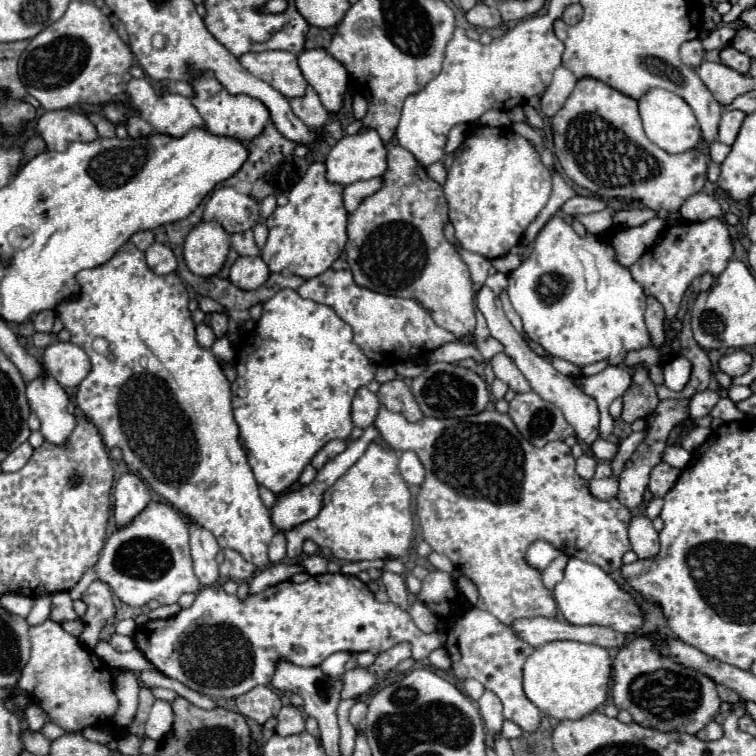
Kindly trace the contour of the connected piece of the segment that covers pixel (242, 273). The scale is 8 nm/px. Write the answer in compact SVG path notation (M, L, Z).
M240 256L230 268L230 282L242 290L254 290L266 282L268 274L268 266L260 256Z

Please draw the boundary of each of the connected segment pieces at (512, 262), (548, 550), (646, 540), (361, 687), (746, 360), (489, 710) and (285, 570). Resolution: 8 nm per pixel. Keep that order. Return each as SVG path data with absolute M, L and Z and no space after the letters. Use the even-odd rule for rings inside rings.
M506 254L492 259L491 263L497 271L508 274L511 270L517 268L521 264L521 261L518 256L508 256L508 254Z
M538 540L538 542L534 542L534 544L528 548L528 552L526 552L526 560L528 560L528 564L530 564L532 568L544 570L544 568L546 568L558 554L560 554L560 550L554 548L550 542L542 542L542 540Z
M638 516L632 518L630 522L630 544L632 550L636 552L636 556L640 560L644 558L654 558L660 552L660 540L658 540L658 532L652 526L652 520L646 516Z
M354 668L354 670L348 670L344 676L342 676L342 682L344 682L344 688L340 692L340 700L348 700L348 698L354 698L354 696L360 696L364 692L368 692L374 682L376 682L376 676L370 674L366 668Z
M738 350L738 352L732 352L732 354L726 354L720 358L718 366L722 372L726 372L728 376L740 376L744 374L752 364L752 356L744 350Z
M484 690L482 698L478 700L478 708L480 708L480 714L482 714L484 724L486 724L486 728L490 730L490 734L500 732L502 722L504 722L504 718L502 718L502 704L500 704L500 698L498 698L494 692Z
M272 564L268 568L264 568L262 572L258 572L252 580L250 580L250 592L256 594L256 592L262 592L264 588L272 586L272 584L278 584L278 582L284 582L284 580L290 580L296 572L302 572L300 566L296 564Z

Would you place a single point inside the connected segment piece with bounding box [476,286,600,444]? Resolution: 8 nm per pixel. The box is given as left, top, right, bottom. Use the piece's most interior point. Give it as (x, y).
(581, 412)

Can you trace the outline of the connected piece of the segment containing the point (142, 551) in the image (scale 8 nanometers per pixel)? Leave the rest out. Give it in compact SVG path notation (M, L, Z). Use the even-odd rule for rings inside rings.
M150 502L130 524L118 528L112 536L106 538L100 560L84 573L70 590L70 596L74 600L81 599L92 580L106 582L112 592L130 606L142 606L150 600L158 600L160 604L174 604L184 592L198 592L200 582L196 580L192 568L188 524L170 504Z

